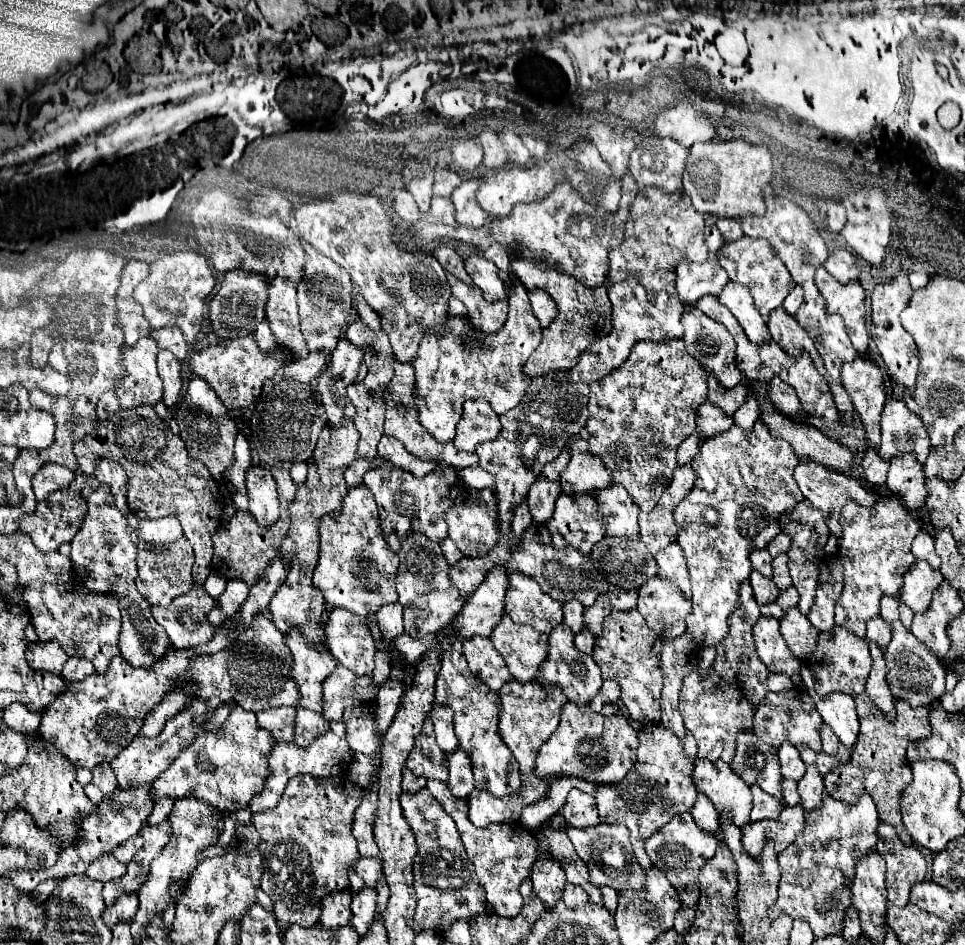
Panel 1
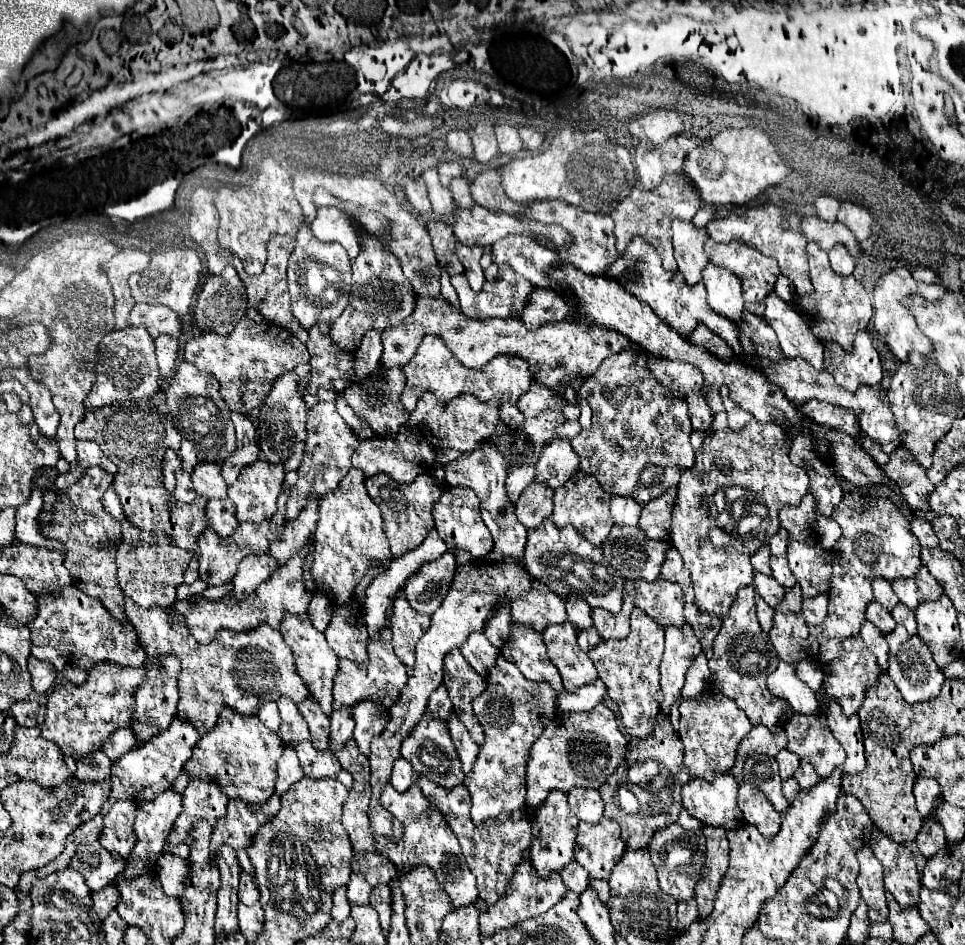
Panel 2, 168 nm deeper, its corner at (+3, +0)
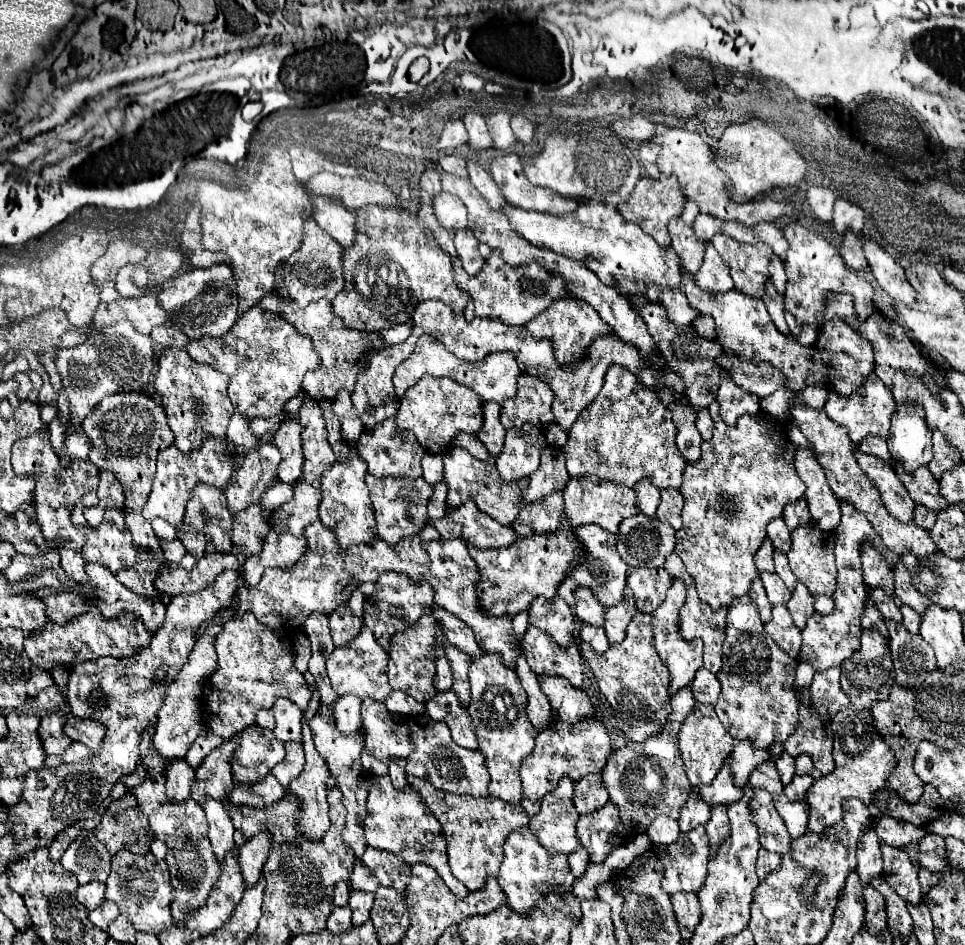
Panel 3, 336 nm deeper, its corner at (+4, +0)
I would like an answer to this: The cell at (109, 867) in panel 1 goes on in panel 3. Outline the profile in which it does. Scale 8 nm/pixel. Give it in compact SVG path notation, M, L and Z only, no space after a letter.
M94 834L78 836L60 858L60 864L68 872L74 872L80 884L92 880L106 882L110 874L110 862L112 856Z

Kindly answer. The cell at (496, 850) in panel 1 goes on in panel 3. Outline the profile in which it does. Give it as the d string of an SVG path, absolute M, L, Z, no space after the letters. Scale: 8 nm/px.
M408 776L408 782L442 824L444 838L448 842L448 862L452 874L464 886L468 886L468 890L480 890L488 876L498 874L502 862L502 844L506 842L508 834L518 828L528 828L530 816L524 814L524 808L520 804L510 804L494 796L474 798L470 794L450 794L436 790L430 782L416 776Z

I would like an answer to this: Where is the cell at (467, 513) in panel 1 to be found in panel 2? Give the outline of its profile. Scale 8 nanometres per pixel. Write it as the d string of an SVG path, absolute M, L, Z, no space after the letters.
M455 486L455 488L447 488L439 502L433 508L433 518L435 518L435 528L439 532L439 536L443 538L443 542L451 548L451 546L459 546L463 550L467 550L473 558L481 558L485 554L491 552L493 548L493 538L489 528L483 524L481 520L481 510L479 510L479 498L471 488L463 488L463 486Z

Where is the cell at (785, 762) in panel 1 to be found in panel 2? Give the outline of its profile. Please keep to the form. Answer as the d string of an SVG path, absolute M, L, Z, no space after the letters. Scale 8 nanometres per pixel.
M781 750L781 752L775 756L775 760L777 760L777 764L779 764L779 774L781 774L783 780L791 778L793 772L797 770L797 766L799 766L799 758L797 758L793 752L789 752L789 750Z

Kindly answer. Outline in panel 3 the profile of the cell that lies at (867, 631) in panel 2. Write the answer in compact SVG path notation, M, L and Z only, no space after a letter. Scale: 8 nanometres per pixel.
M870 598L866 600L866 608L864 608L864 612L862 612L860 622L862 622L862 628L874 628L874 630L878 630L880 634L884 634L884 638L888 638L888 630L886 630L884 618L880 616L880 612L876 610L876 606L874 606L874 602L872 602Z

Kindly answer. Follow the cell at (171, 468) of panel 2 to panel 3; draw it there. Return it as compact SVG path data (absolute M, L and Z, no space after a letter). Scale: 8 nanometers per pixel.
M208 438L204 440L200 450L194 450L192 454L184 454L176 446L168 446L164 452L160 452L158 458L158 470L154 478L154 486L150 492L150 498L146 502L146 508L142 510L146 520L152 518L164 518L170 524L180 524L182 522L182 512L186 508L188 498L192 498L192 490L196 484L204 482L210 486L216 486L218 490L224 490L228 486L228 478L232 474L232 454L228 452L226 438Z

